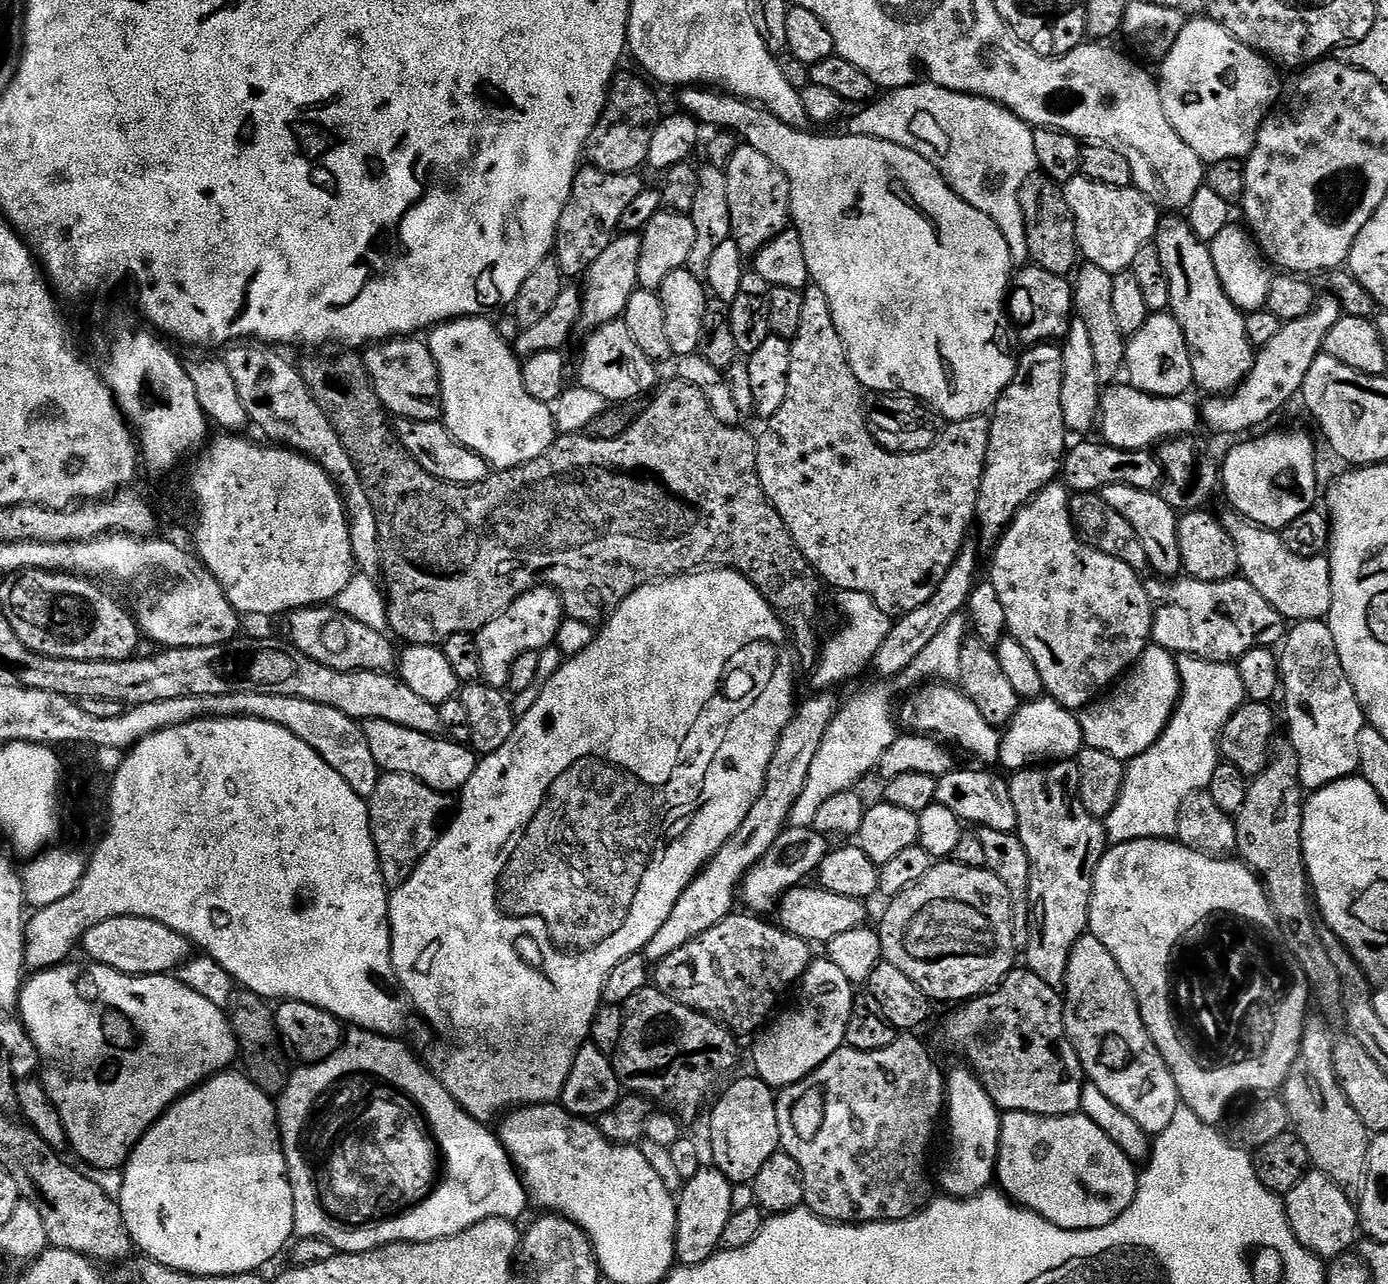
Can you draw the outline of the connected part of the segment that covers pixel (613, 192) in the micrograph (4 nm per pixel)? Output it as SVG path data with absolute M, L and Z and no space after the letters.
M591 166L581 167L577 171L572 180L572 193L562 210L562 218L558 218L556 227L554 259L565 278L583 277L587 273L588 267L594 262L594 258L598 258L598 254L602 254L602 250L606 250L606 246L610 246L614 233L620 227L622 213L630 206L630 202L634 202L634 198L638 198L638 194L642 190L642 183L640 184L638 177L639 175L626 172L604 172L601 168Z

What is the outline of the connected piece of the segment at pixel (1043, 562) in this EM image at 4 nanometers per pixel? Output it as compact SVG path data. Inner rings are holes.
M1063 483L1048 484L1034 497L1025 508L1012 520L1010 526L994 546L996 552L992 556L992 576L990 583L998 590L998 598L1006 610L1008 632L1022 646L1026 646L1026 654L1034 658L1034 666L1038 666L1038 674L1042 674L1045 693L1069 710L1083 710L1097 699L1105 690L1111 689L1129 669L1136 664L1140 656L1150 645L1152 638L1152 599L1148 597L1148 589L1141 573L1134 571L1126 562L1118 558L1110 558L1110 554L1102 554L1097 548L1092 548L1080 539L1076 525L1072 523L1072 502L1070 493Z

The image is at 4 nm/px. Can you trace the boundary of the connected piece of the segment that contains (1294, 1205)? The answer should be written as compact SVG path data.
M1315 1170L1307 1174L1283 1197L1284 1213L1298 1242L1308 1252L1319 1256L1325 1262L1347 1256L1357 1247L1360 1232L1360 1213L1345 1189L1340 1188L1330 1177Z

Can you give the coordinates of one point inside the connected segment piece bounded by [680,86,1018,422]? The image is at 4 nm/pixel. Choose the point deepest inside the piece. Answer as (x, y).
(917, 280)

